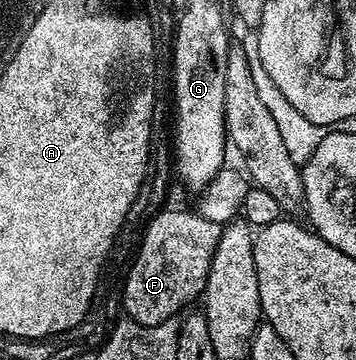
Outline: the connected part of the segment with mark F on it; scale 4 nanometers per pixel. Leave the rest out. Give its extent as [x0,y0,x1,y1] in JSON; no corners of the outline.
[120,209,223,327]

